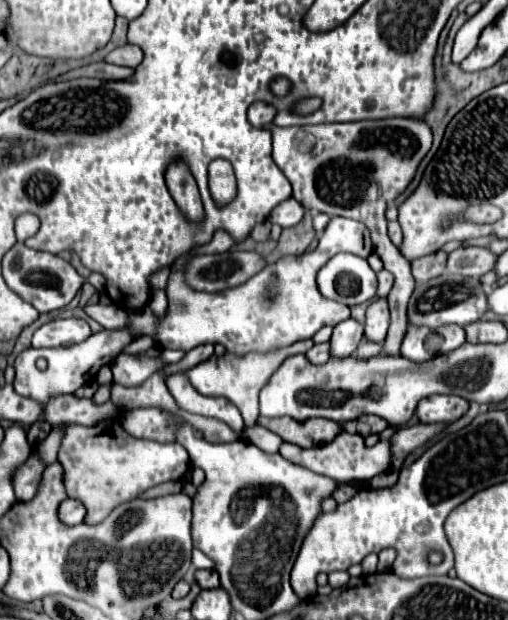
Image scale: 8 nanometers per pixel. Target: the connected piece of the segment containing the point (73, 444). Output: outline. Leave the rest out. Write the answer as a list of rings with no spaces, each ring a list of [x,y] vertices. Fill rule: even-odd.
[[[117,419],[93,427],[65,425],[57,461],[65,469],[67,497],[79,499],[87,509],[83,519],[87,525],[101,523],[117,505],[139,497],[159,483],[179,481],[189,469],[189,453],[183,445],[131,437]]]

